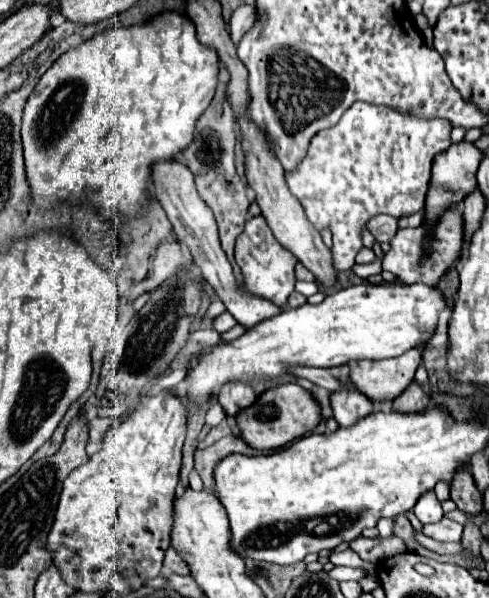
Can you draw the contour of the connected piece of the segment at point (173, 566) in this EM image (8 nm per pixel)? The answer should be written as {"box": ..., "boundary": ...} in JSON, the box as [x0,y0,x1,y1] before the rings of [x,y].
{"box":[163,547,189,575],"boundary":[[[169,547],[169,549],[167,549],[165,559],[163,559],[163,567],[165,567],[165,569],[169,569],[169,571],[173,571],[173,573],[179,573],[179,575],[189,575],[187,565],[183,563],[183,559],[179,559],[179,555],[175,553],[175,549],[173,549],[173,547]]]}

